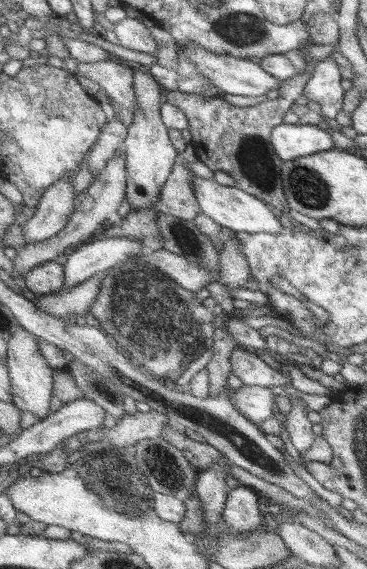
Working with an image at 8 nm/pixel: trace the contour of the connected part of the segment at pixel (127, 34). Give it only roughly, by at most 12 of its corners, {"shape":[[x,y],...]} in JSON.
{"shape":[[142,21],[116,24],[126,49],[153,55],[159,42]]}

